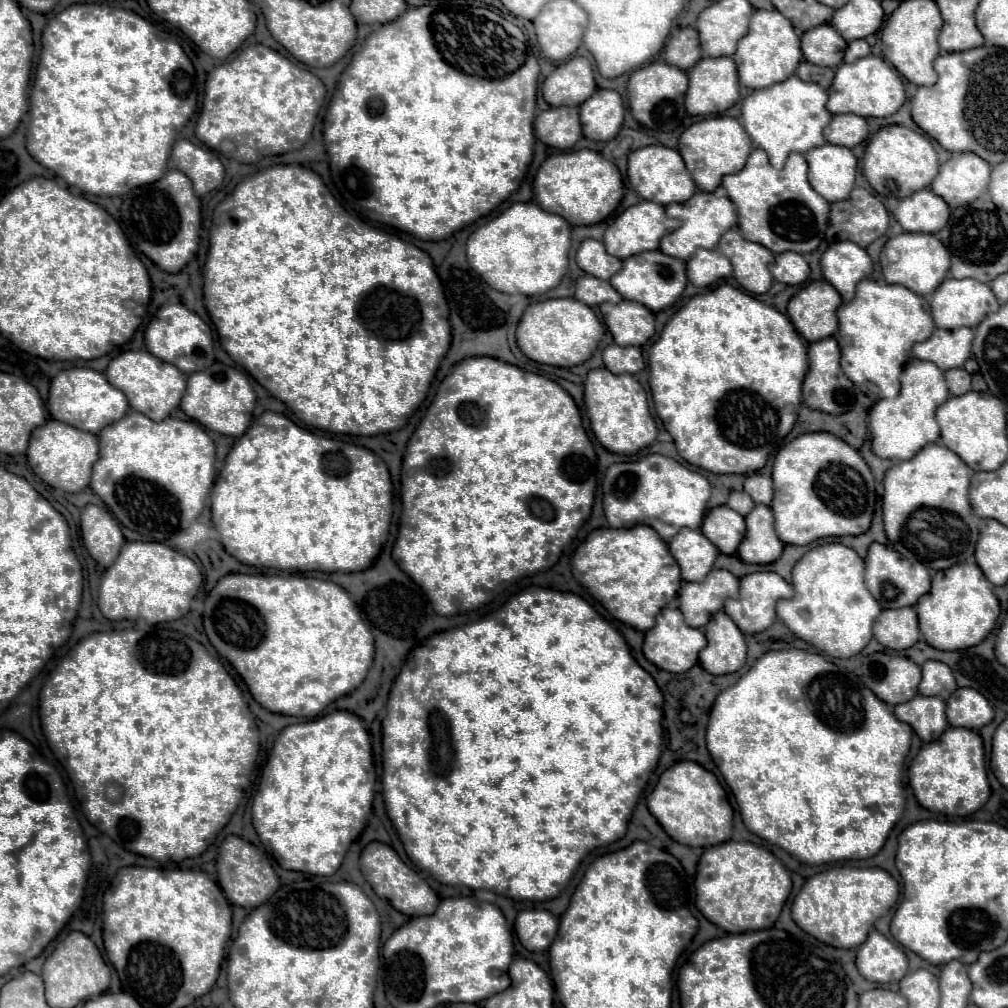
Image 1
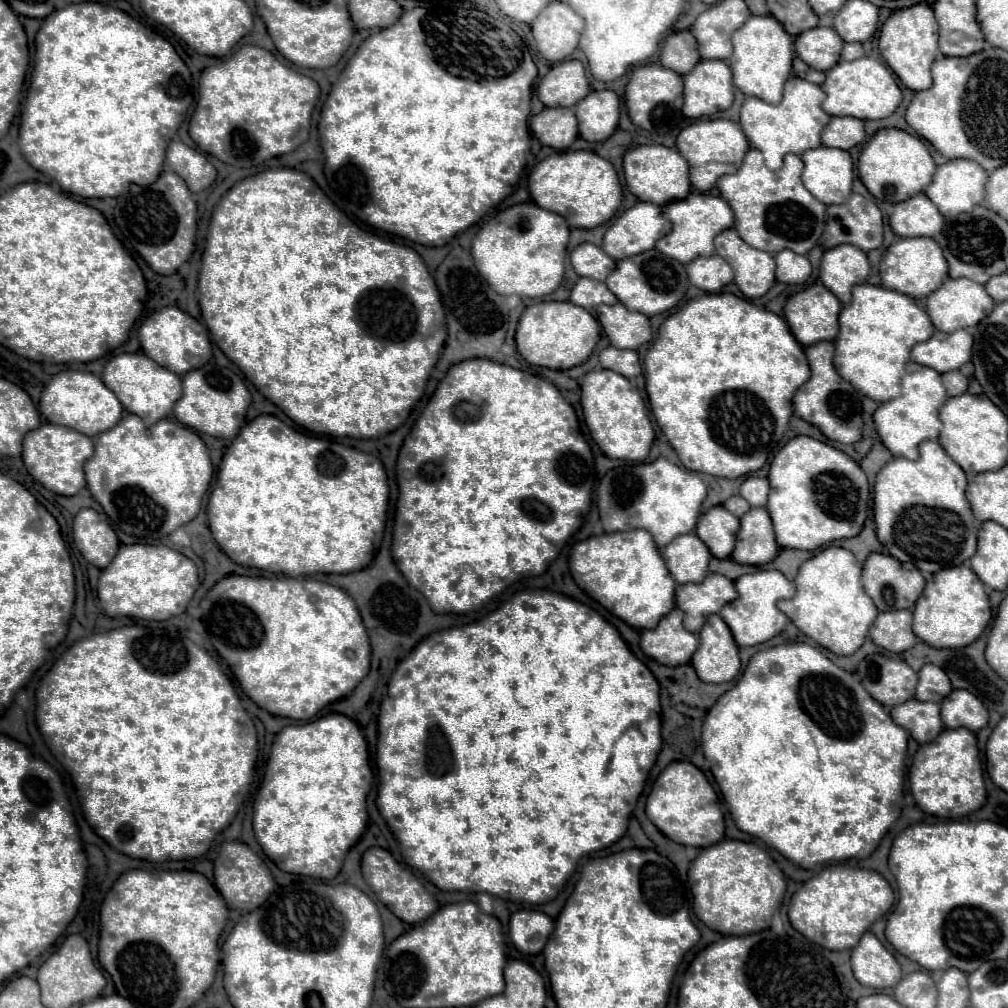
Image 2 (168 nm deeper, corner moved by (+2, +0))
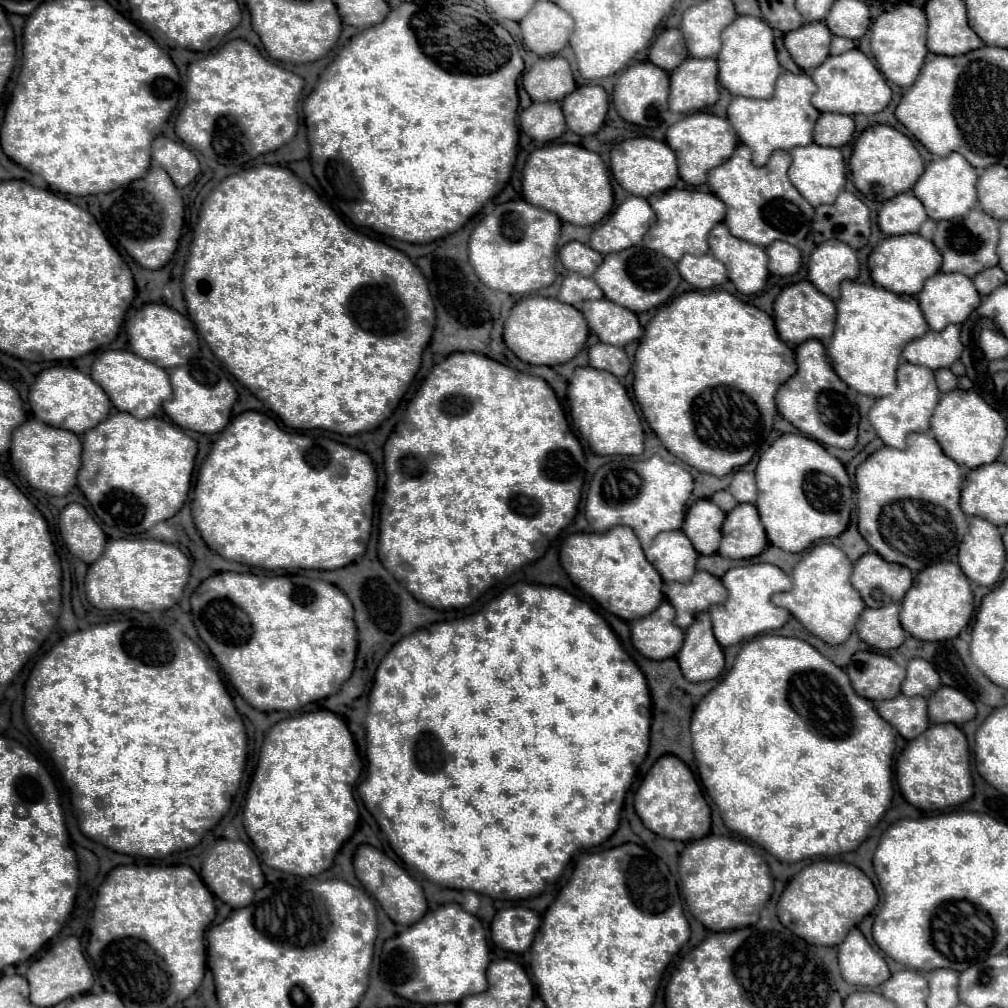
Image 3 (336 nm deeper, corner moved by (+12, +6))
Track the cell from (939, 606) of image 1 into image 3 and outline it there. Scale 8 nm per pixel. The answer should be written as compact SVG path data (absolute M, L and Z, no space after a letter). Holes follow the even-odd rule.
M939 562L923 568L901 604L901 626L915 638L937 642L959 636L973 616L973 592L969 580L955 562Z

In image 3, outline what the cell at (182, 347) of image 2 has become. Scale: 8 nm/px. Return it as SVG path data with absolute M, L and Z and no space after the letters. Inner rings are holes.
M145 304L133 318L127 320L125 328L131 352L161 368L175 368L187 364L189 358L199 350L199 338L191 320L169 308L167 304Z

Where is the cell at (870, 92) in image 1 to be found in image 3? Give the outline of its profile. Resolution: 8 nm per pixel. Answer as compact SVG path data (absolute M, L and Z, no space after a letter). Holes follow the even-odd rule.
M857 48L839 56L829 56L821 66L817 66L811 72L811 78L817 84L817 92L813 94L811 104L819 112L837 112L837 114L847 114L847 116L877 114L891 102L891 88L885 76Z

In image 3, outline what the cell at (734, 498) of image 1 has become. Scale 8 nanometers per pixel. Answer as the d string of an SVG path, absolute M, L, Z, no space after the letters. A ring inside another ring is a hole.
M723 490L723 492L715 492L711 500L713 500L721 510L725 510L725 512L733 510L733 508L739 504L739 502L737 502L737 500L727 492L727 490Z

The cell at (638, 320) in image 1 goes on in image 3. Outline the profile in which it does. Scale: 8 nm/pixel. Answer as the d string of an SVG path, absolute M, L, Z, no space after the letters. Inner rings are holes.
M607 298L583 302L581 312L589 322L591 332L595 332L605 344L625 346L643 336L643 328L637 316L631 310L613 304Z

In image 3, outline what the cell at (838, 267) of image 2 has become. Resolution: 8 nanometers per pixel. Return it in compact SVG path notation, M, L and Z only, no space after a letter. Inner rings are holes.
M827 240L819 244L809 258L809 280L815 284L819 292L829 296L831 300L839 298L839 284L849 278L855 280L859 276L859 260L857 252L841 242Z

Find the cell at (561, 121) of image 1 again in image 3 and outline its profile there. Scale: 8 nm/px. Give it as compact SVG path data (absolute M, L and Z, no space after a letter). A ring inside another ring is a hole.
M533 102L519 114L519 124L537 142L557 140L565 132L561 102Z

